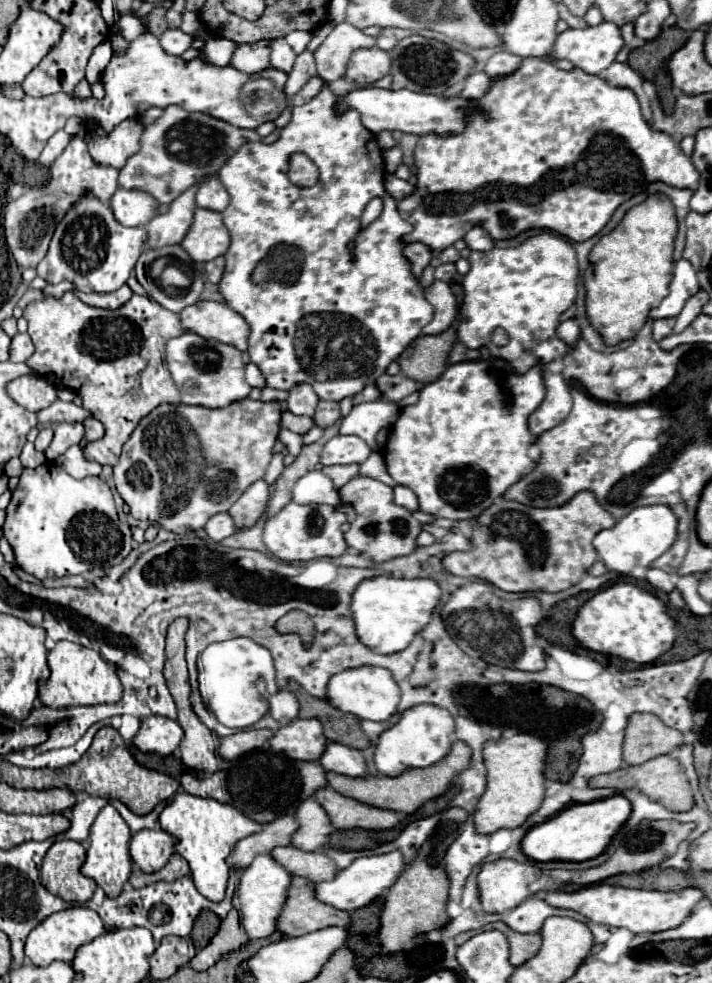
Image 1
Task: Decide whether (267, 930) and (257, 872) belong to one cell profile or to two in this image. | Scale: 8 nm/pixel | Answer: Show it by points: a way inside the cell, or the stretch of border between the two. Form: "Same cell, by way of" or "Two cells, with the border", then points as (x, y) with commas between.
Same cell, by way of (258, 901)

